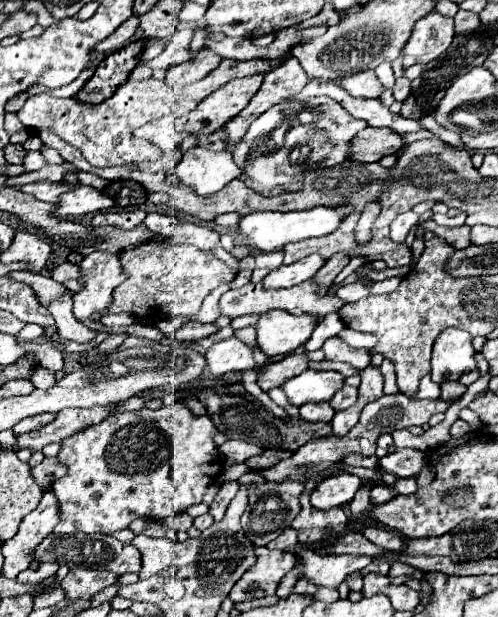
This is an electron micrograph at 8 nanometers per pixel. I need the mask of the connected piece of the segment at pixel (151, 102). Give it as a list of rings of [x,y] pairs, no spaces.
[[[254,58],[254,60],[222,60],[220,66],[208,74],[204,80],[188,84],[176,92],[162,82],[162,80],[142,80],[142,82],[124,82],[118,86],[114,96],[104,100],[102,104],[90,106],[82,104],[74,98],[54,98],[50,94],[38,94],[30,96],[22,110],[18,110],[18,118],[28,130],[50,130],[58,134],[64,142],[70,146],[78,148],[82,156],[90,162],[94,168],[106,168],[106,166],[124,166],[124,164],[138,164],[138,162],[154,162],[158,160],[164,152],[156,148],[154,144],[146,140],[138,140],[132,136],[132,130],[138,126],[146,124],[148,120],[162,118],[162,116],[184,116],[190,110],[194,110],[208,94],[218,90],[220,86],[228,84],[234,78],[244,78],[244,76],[254,76],[254,74],[268,74],[274,68],[278,68],[286,58],[280,60],[268,60],[268,58]]]

